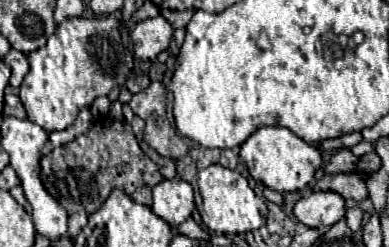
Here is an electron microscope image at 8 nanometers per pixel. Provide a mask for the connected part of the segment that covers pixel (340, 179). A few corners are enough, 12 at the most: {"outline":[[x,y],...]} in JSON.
{"outline":[[356,172],[326,174],[314,190],[332,190],[356,200],[368,198],[366,182]]}

